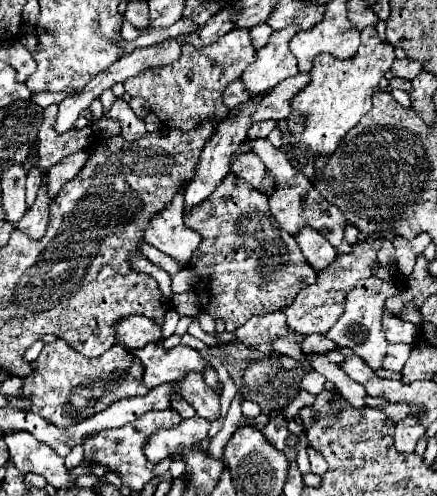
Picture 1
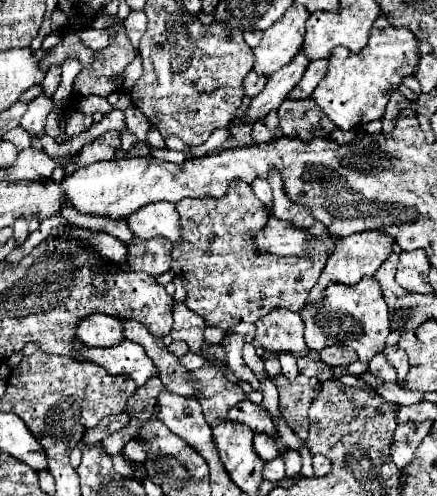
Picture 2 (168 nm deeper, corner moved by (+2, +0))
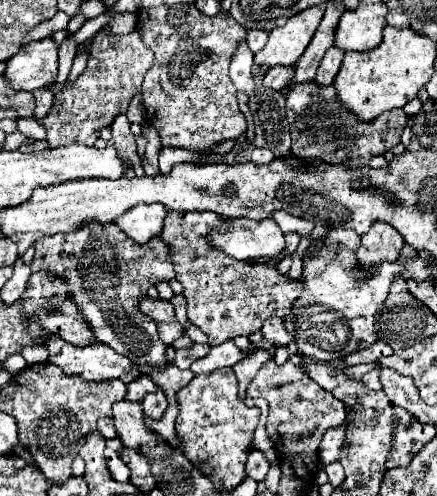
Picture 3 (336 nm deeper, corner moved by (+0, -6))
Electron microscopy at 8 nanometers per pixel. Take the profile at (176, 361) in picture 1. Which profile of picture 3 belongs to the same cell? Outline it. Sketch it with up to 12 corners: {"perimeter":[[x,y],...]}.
{"perimeter":[[47,336],[47,362],[89,382],[139,378],[137,364],[103,344]]}

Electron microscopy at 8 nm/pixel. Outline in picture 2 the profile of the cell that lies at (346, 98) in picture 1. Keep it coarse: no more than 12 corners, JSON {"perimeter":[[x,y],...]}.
{"perimeter":[[381,14],[359,54],[335,48],[313,100],[341,130],[383,118],[417,66]]}

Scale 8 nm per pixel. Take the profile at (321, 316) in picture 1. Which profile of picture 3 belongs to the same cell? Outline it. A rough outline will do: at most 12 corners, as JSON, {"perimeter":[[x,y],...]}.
{"perimeter":[[387,222],[361,236],[357,260],[365,270],[395,262],[405,240]]}

